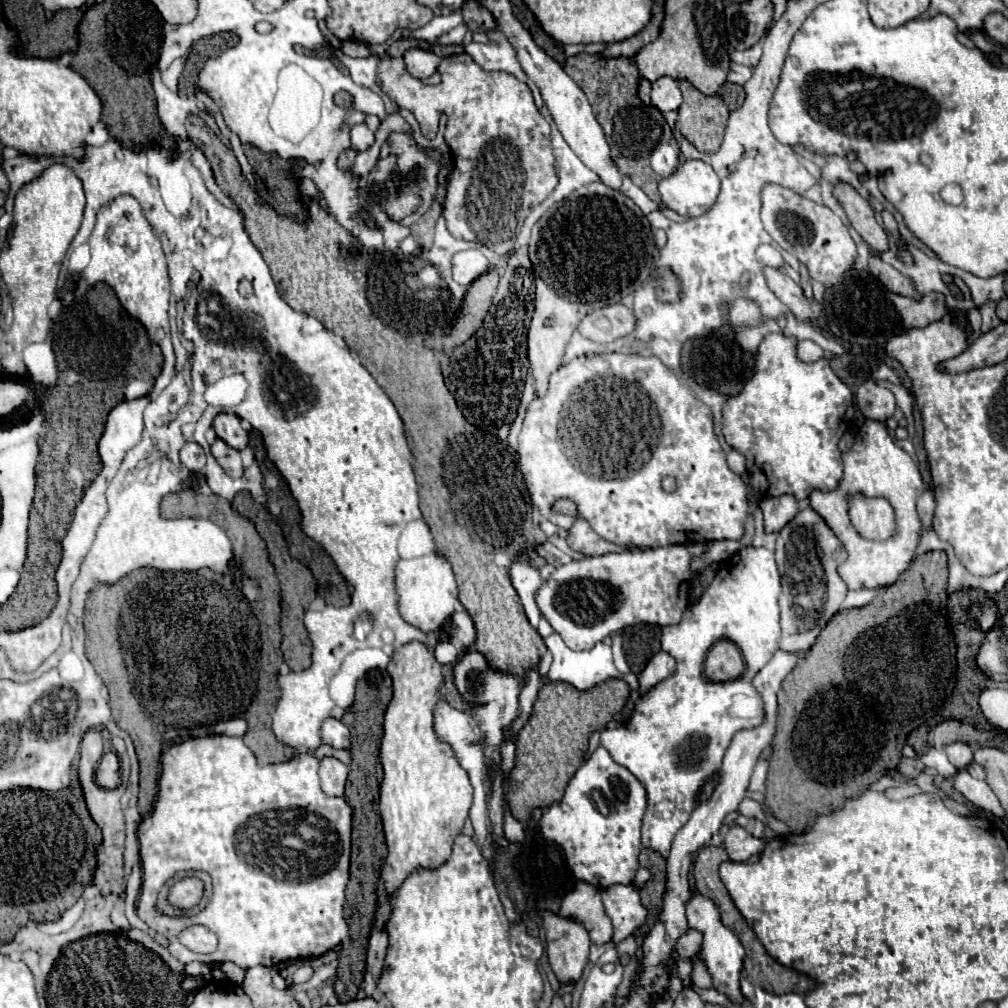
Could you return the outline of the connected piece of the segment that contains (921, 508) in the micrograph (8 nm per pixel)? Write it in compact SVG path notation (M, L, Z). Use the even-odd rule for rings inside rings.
M928 489L920 495L918 499L918 515L920 515L920 523L922 527L930 527L932 525L932 515L934 515L934 493Z

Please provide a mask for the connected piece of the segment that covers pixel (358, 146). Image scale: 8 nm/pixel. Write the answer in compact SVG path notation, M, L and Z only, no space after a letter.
M362 123L362 125L354 125L352 127L350 139L352 139L352 147L356 151L366 151L374 143L374 133Z

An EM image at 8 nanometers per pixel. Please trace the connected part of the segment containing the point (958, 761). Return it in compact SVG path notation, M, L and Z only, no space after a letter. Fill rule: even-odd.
M950 743L946 747L946 755L956 769L964 769L972 763L972 749L966 743Z

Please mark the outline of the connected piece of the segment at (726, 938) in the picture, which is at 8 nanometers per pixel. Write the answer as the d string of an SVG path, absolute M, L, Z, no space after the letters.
M698 891L690 893L690 899L686 903L686 919L690 929L696 929L702 933L702 945L700 951L696 955L692 955L692 963L694 961L702 961L708 969L708 973L712 975L712 983L718 991L722 991L730 1001L746 1001L746 997L740 991L740 969L742 969L742 961L744 961L744 947L738 941L738 937L734 935L734 931L730 927L726 927L720 919L720 909L716 907L716 903L704 895L700 895Z

